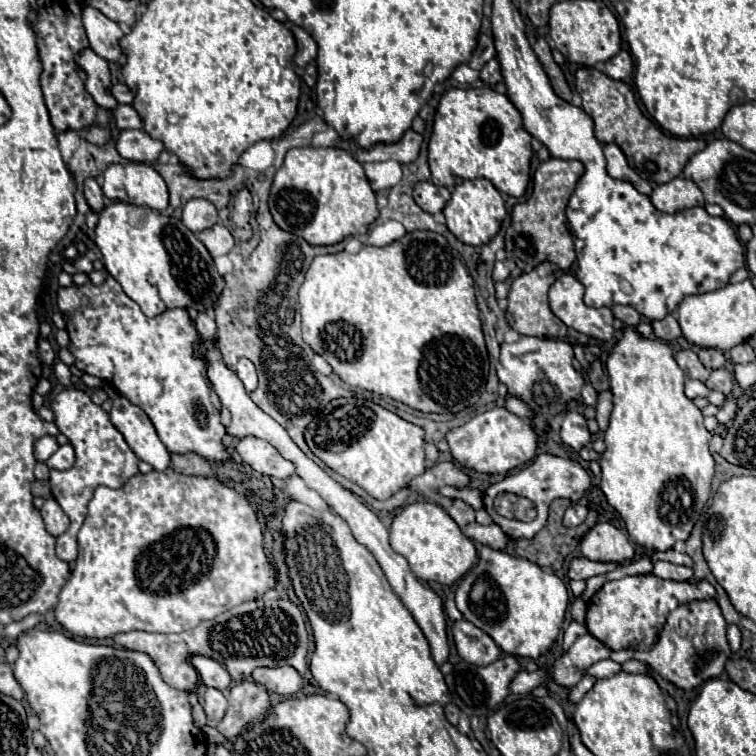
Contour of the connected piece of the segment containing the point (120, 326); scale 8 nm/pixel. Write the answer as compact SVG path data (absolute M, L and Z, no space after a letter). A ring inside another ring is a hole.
M107 276L107 280L101 286L87 282L83 286L71 284L67 288L59 288L57 306L67 322L67 348L75 356L75 366L85 374L113 384L121 396L125 396L131 404L139 406L153 422L161 442L167 446L169 452L197 452L205 460L213 462L225 462L231 458L221 444L225 436L225 426L219 422L221 402L207 378L209 364L199 354L201 336L185 308L165 310L163 314L149 318L143 314L139 304L135 304L123 292L121 284L113 276Z

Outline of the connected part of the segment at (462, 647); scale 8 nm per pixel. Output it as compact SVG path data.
M459 620L453 624L453 640L459 656L477 666L487 666L501 656L501 648L475 624L467 620Z

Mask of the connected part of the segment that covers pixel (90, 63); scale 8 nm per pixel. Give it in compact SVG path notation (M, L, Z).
M91 48L83 50L79 56L79 66L87 72L87 90L91 92L93 100L107 110L117 108L117 100L111 96L111 78L109 78L109 64L107 60L95 56Z

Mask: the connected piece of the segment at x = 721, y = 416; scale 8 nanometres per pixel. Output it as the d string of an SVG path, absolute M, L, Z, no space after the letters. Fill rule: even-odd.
M727 398L727 400L725 400L725 404L719 408L719 414L717 414L719 424L729 424L729 422L735 418L737 404L739 404L737 398Z

